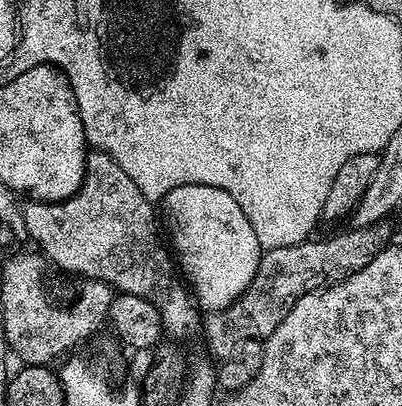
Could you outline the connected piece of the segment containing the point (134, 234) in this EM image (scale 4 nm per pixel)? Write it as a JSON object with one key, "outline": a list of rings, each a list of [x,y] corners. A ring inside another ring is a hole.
{"outline":[[[101,151],[87,152],[82,186],[68,199],[30,201],[27,206],[22,209],[24,233],[39,245],[35,246],[47,262],[55,261],[64,272],[79,273],[79,278],[103,281],[118,293],[140,295],[140,299],[148,299],[148,303],[160,311],[163,330],[169,336],[171,333],[174,337],[186,337],[193,329],[195,332],[199,328],[200,310],[176,272],[171,250],[164,241],[162,246],[158,238],[155,206],[142,194],[140,187],[136,187],[136,183],[132,183],[132,179],[120,171],[120,167],[108,154]]]}

